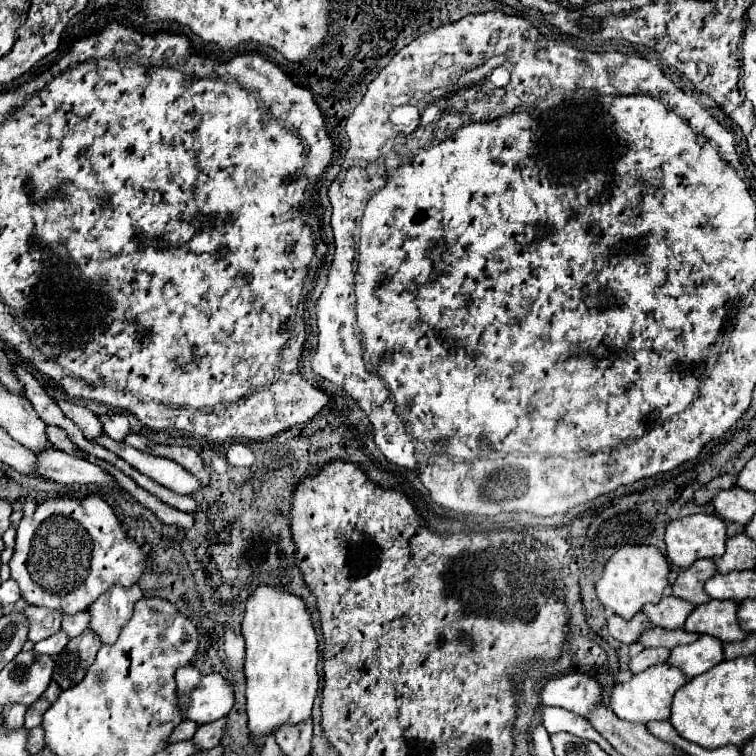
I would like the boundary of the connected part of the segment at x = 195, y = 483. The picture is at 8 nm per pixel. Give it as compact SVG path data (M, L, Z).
M108 436L96 438L94 442L102 444L110 452L114 452L122 460L126 460L130 466L134 466L136 470L140 470L148 478L156 480L158 484L170 488L172 492L190 494L192 496L192 494L202 490L200 480L194 474L190 474L188 470L184 470L180 464L172 462L172 460L166 460L166 458L160 458L160 456L152 456L152 454L142 454L140 450L128 446L126 442L116 442L116 440L108 438Z

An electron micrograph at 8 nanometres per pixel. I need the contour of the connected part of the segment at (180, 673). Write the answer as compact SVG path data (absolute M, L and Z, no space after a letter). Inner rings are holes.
M182 666L176 670L176 684L180 696L186 696L192 688L196 688L196 682L200 682L200 672L194 666Z

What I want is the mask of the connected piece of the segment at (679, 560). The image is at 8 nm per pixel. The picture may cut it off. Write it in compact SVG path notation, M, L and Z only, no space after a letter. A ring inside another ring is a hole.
M692 514L684 516L680 520L674 520L666 526L664 534L666 542L666 556L672 566L676 568L688 568L694 560L700 558L716 558L724 554L724 542L726 542L726 524L716 514Z

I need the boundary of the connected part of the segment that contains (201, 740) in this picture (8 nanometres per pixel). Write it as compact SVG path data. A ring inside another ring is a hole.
M220 718L216 722L210 722L210 724L204 724L196 730L196 734L192 736L192 742L200 748L200 750L208 750L208 748L214 748L218 746L220 738L222 738L222 732L224 732L224 724L226 724L226 718Z

